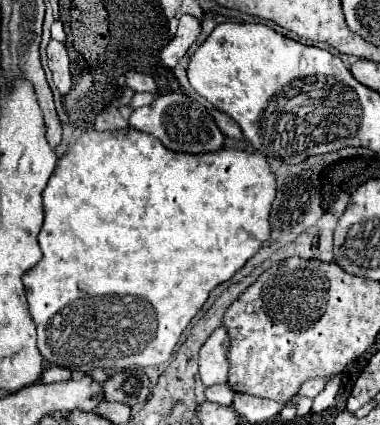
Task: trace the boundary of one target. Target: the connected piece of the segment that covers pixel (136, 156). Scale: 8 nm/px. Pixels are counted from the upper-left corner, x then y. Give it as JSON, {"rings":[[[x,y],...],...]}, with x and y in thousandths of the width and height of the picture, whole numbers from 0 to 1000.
{"rings":[[[311,304],[311,308],[226,308],[179,365],[168,365],[116,445],[116,529],[105,544],[105,586],[116,595],[111,614],[68,642],[63,675],[74,727],[95,774],[100,774],[100,821],[121,849],[137,859],[179,864],[189,878],[221,882],[242,868],[337,868],[337,864],[395,864],[437,854],[505,746],[542,713],[553,685],[579,666],[600,661],[642,619],[679,595],[679,586],[711,567],[711,496],[716,473],[726,468],[726,412],[716,407],[695,365],[637,355],[621,346],[584,346],[558,360],[458,360],[437,351],[405,318],[379,318],[358,304]]]}

